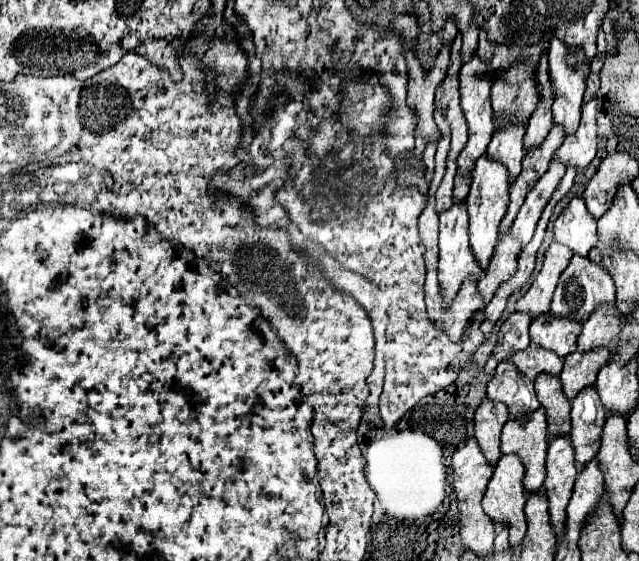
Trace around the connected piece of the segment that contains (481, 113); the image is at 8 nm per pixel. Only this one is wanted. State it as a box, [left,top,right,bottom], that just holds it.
[453,54,495,202]

